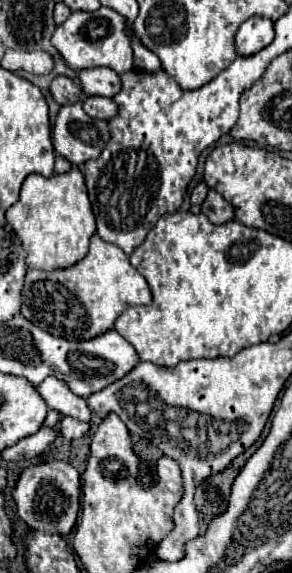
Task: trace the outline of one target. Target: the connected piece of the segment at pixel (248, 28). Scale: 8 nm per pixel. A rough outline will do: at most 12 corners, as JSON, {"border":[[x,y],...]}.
{"border":[[250,16],[236,34],[238,54],[274,40],[274,22]]}

